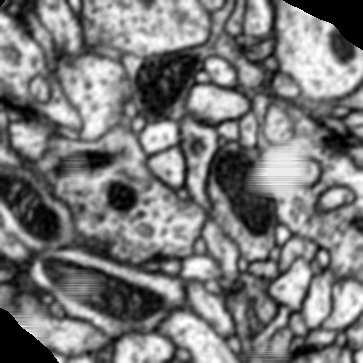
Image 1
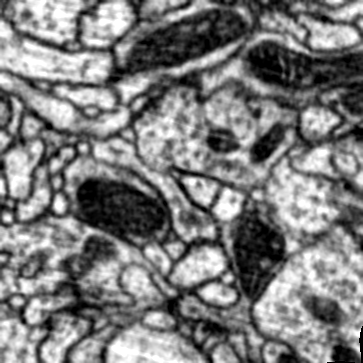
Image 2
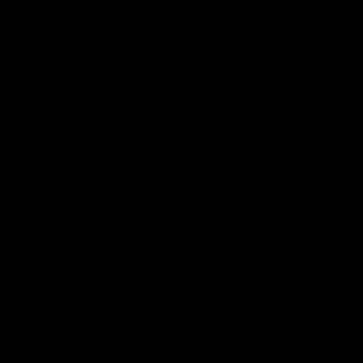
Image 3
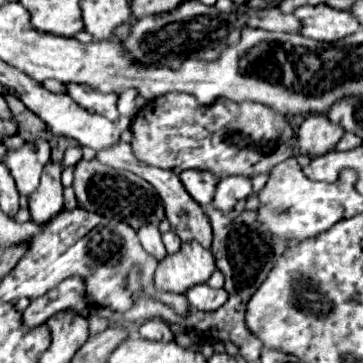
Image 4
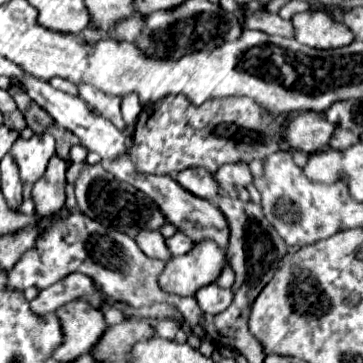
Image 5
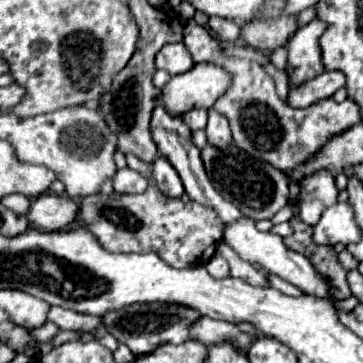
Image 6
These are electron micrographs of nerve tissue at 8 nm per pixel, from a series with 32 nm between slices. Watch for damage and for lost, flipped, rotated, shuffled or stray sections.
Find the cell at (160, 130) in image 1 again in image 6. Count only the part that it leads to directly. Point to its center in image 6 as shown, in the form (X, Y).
(125, 180)

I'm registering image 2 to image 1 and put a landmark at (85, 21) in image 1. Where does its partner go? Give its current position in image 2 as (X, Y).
(355, 247)

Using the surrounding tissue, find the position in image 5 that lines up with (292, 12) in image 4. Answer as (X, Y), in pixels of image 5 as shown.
(292, 18)

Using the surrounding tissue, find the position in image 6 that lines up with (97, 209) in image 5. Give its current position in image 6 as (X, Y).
(263, 174)

